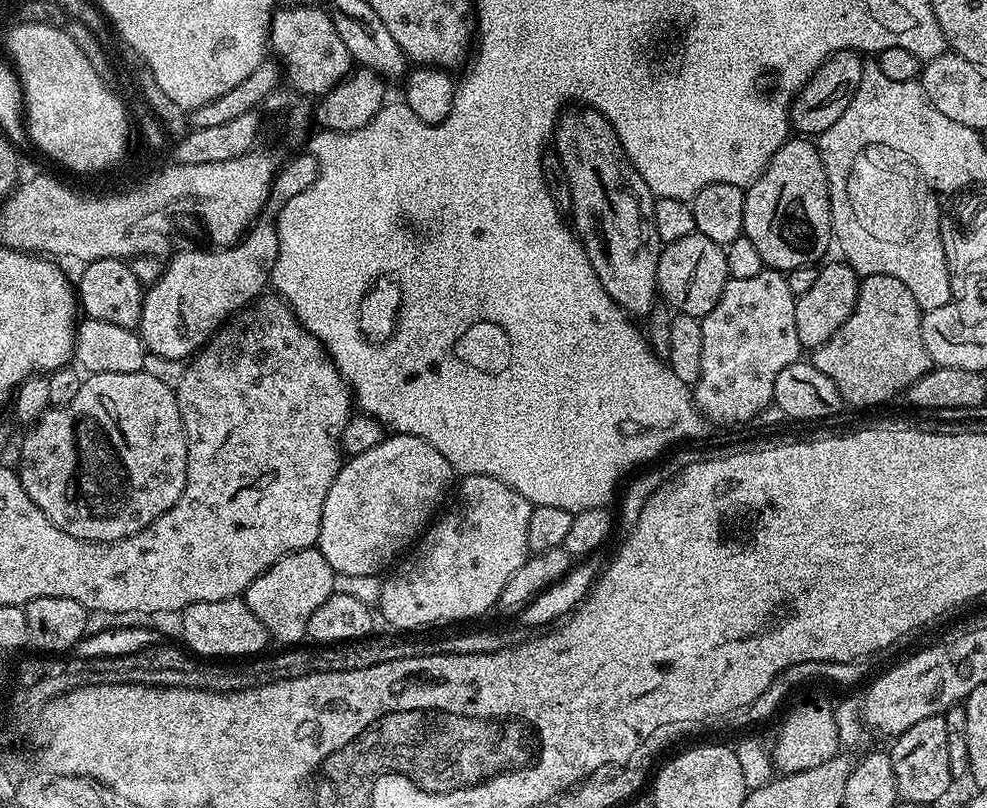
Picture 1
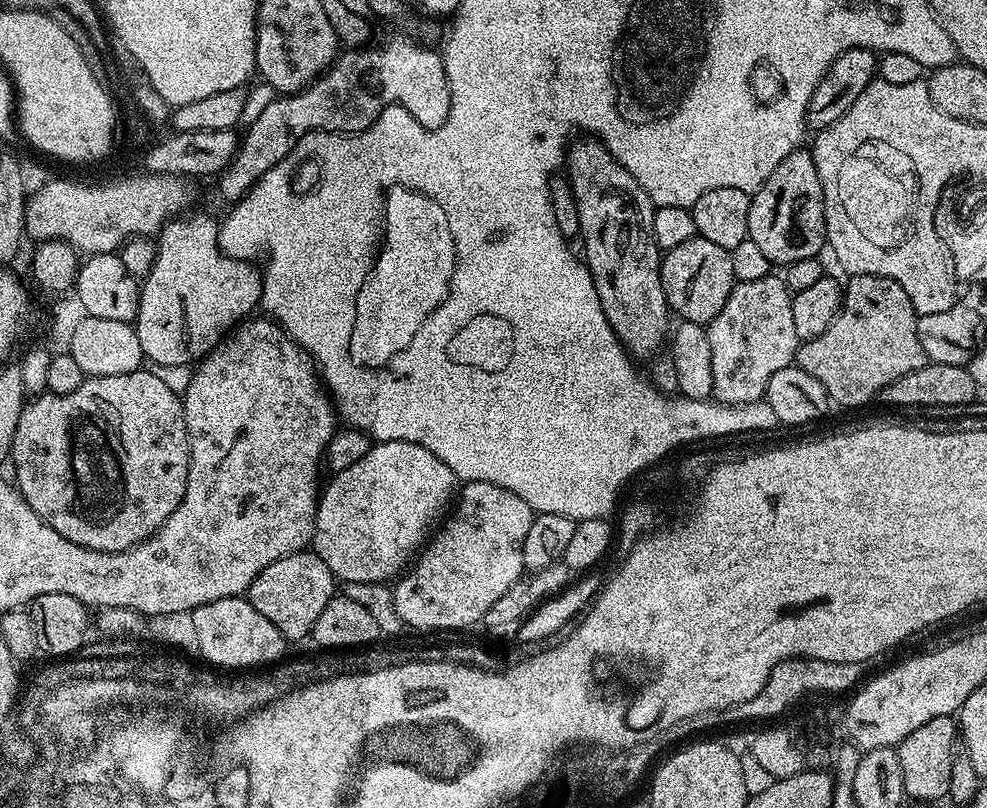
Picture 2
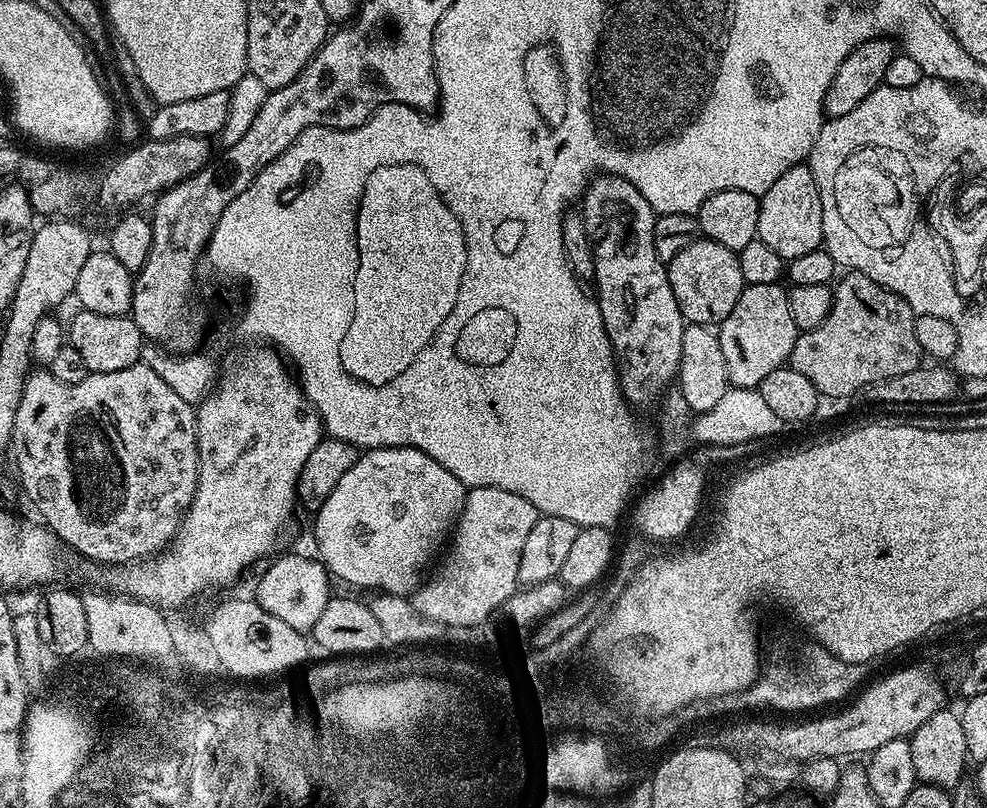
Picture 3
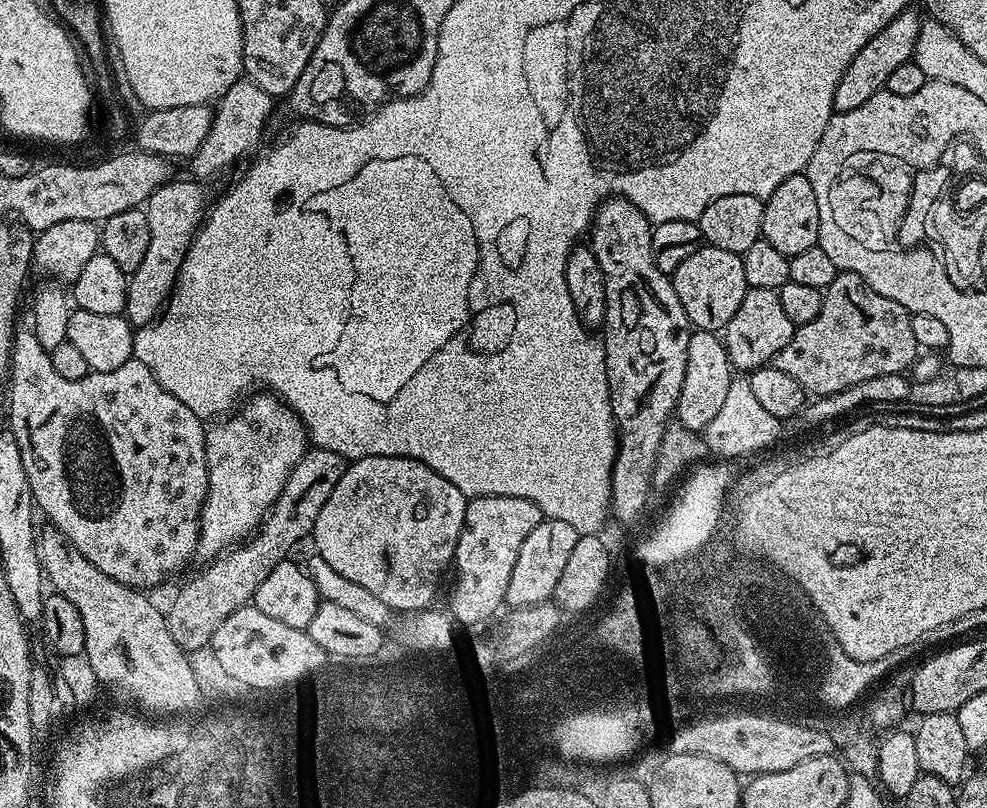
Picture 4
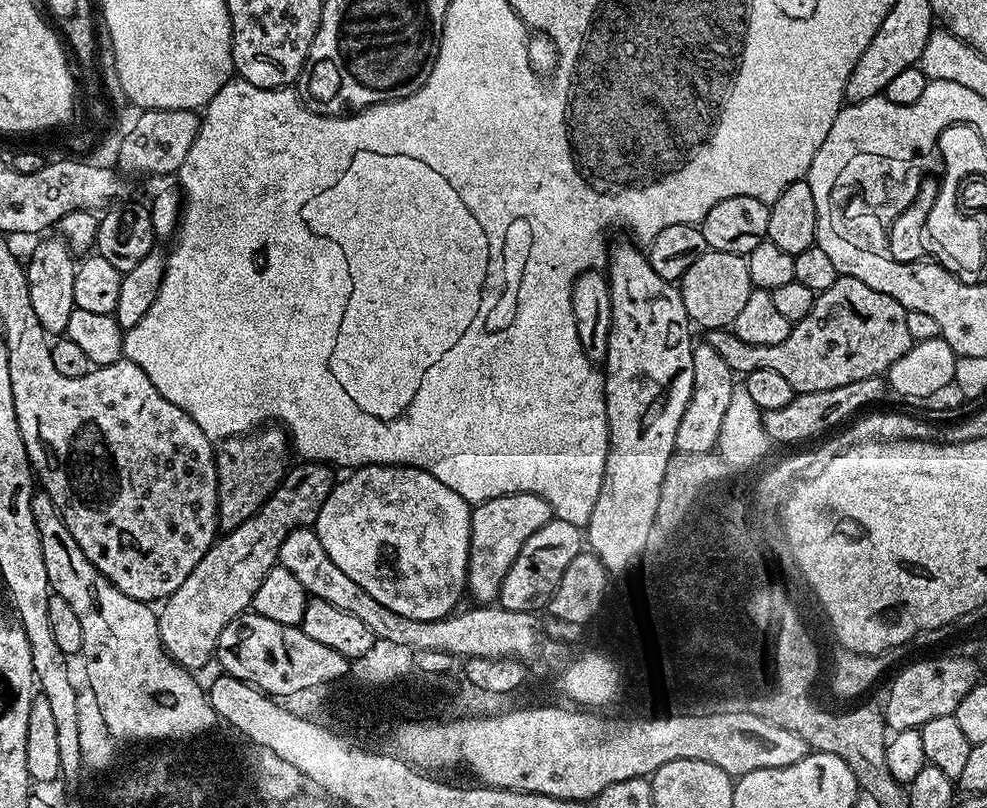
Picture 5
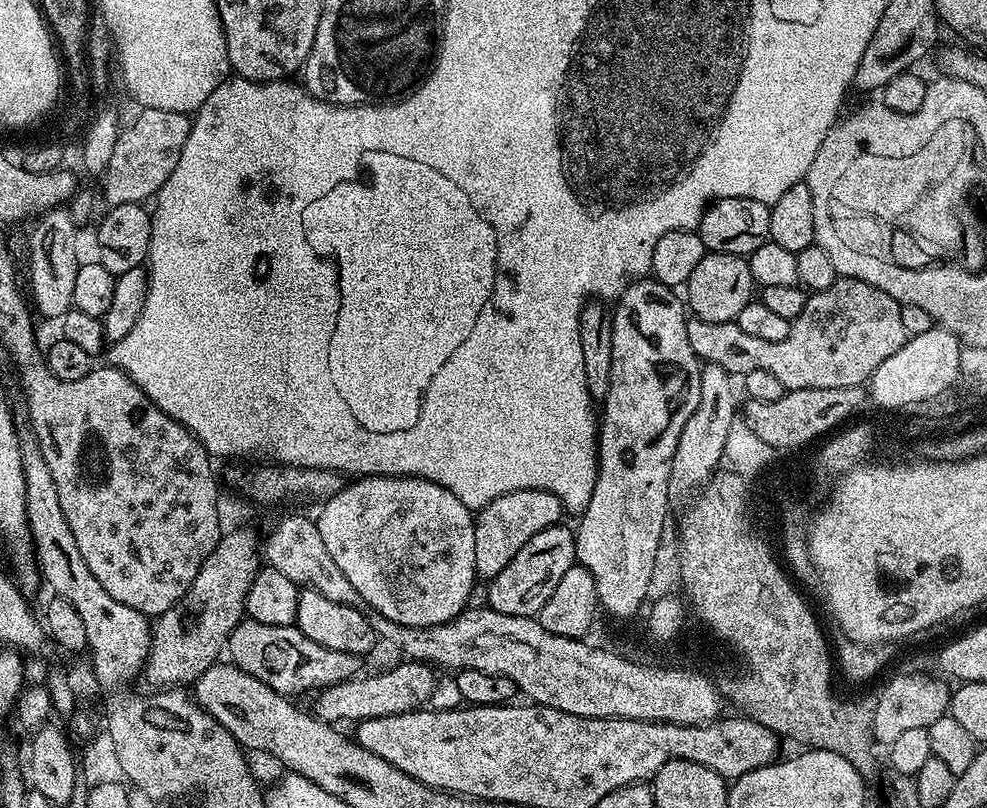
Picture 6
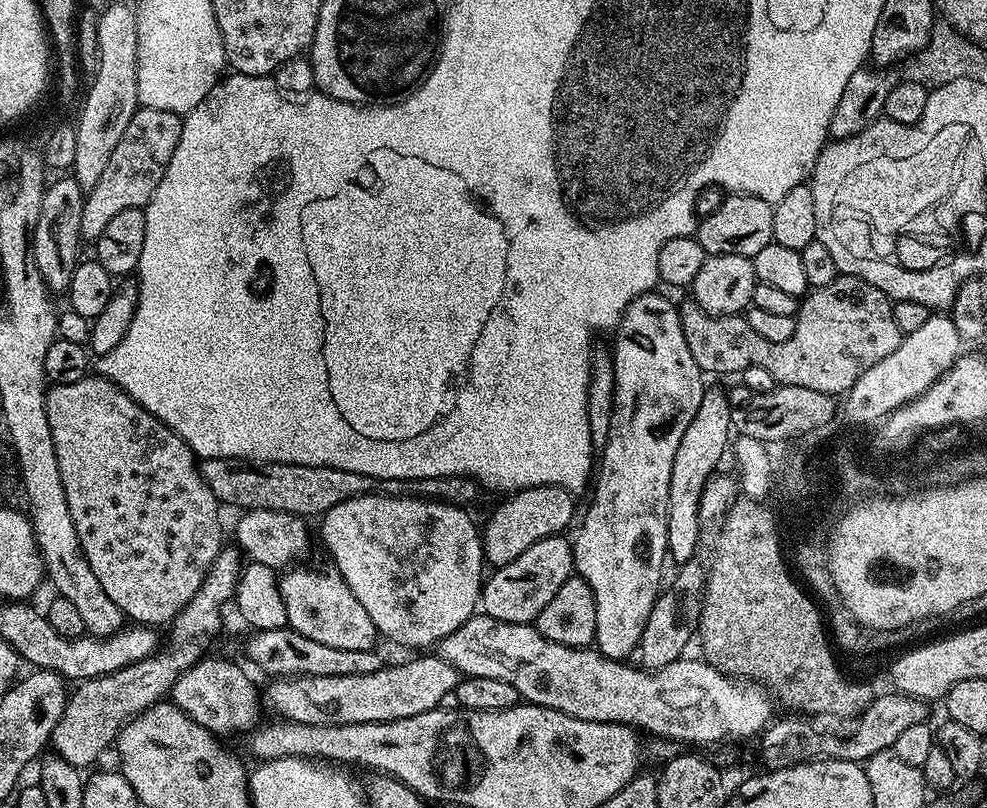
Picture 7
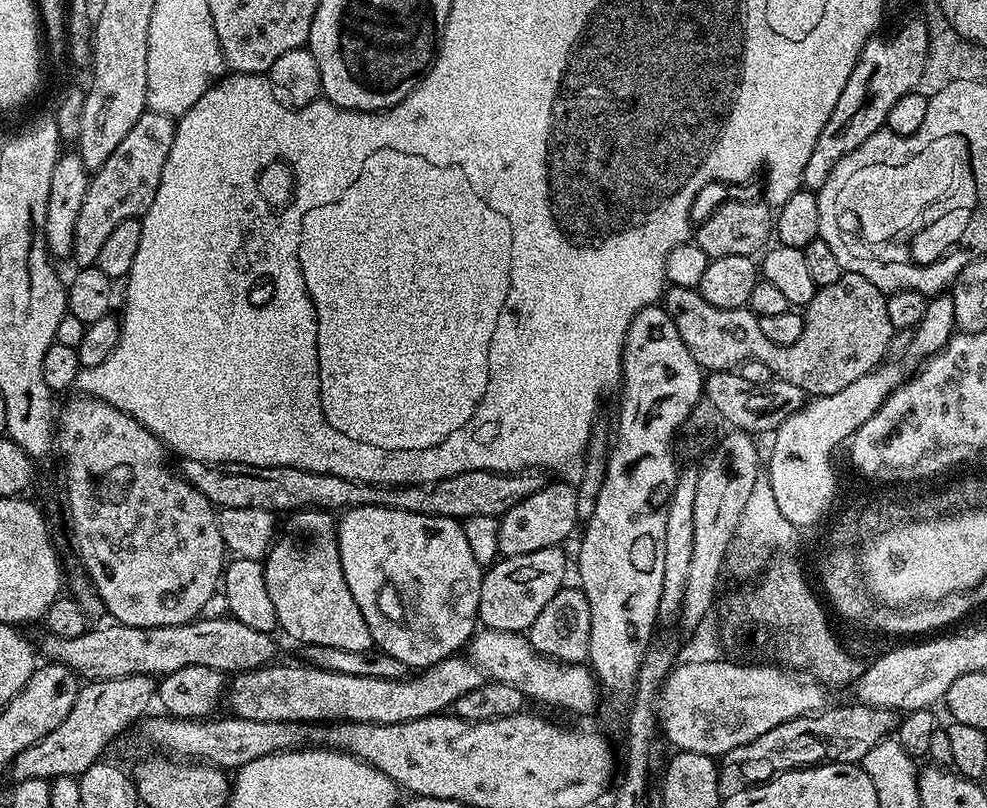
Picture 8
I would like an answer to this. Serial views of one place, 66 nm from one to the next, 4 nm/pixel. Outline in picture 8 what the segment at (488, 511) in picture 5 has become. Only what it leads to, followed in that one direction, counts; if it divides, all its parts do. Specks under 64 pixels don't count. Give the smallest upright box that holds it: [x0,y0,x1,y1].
[494,483,581,556]

